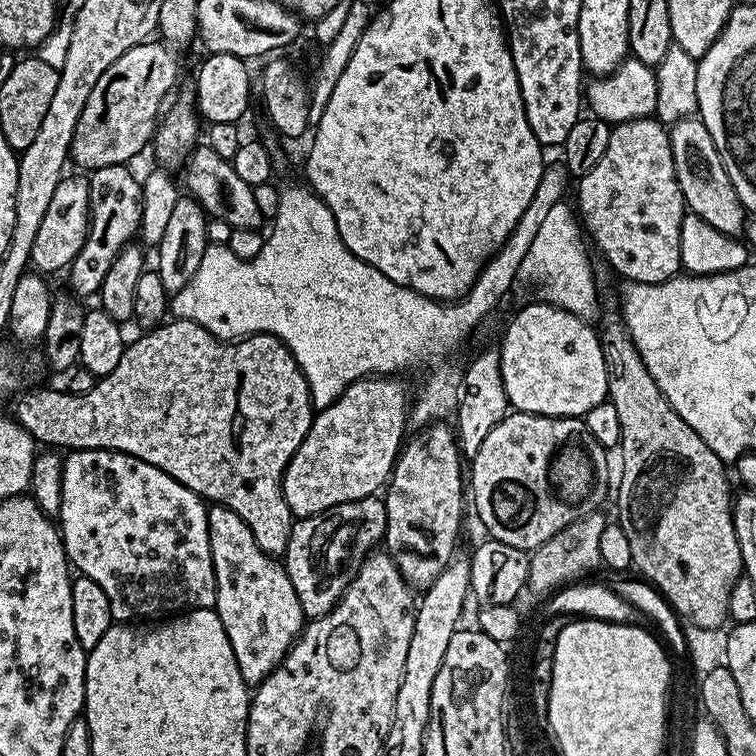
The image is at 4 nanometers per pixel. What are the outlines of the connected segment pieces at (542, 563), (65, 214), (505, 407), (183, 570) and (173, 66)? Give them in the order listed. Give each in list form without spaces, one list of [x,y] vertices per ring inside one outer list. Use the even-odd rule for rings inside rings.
[[[597,510],[583,516],[578,522],[570,522],[566,530],[558,530],[554,538],[542,542],[542,546],[531,549],[528,561],[530,562],[530,574],[528,575],[527,591],[548,592],[555,594],[562,588],[575,585],[583,581],[587,572],[601,567],[598,550],[602,547],[602,530],[606,523],[603,511]]]
[[[65,175],[54,189],[50,207],[46,210],[46,218],[42,218],[38,226],[38,234],[34,238],[34,250],[30,250],[32,260],[30,264],[37,273],[63,273],[78,256],[78,250],[82,250],[82,242],[86,242],[90,190],[87,179],[83,175],[80,176]]]
[[[492,346],[492,348],[486,349],[469,362],[468,369],[464,372],[464,388],[462,384],[462,391],[454,404],[454,416],[455,412],[456,444],[460,447],[461,457],[470,462],[478,454],[482,442],[486,442],[490,430],[494,430],[494,426],[498,426],[498,422],[502,422],[510,412],[506,390],[502,386],[502,362],[499,347]]]
[[[81,448],[72,450],[63,457],[62,470],[62,506],[58,517],[60,538],[64,542],[64,553],[68,556],[68,563],[79,575],[94,578],[98,586],[106,593],[110,601],[110,614],[116,622],[140,622],[145,618],[160,618],[165,614],[179,614],[194,608],[216,607],[216,575],[212,561],[212,547],[208,533],[208,508],[192,489],[182,486],[170,474],[158,470],[158,466],[150,466],[150,462],[142,462],[125,452],[111,452],[105,448]]]
[[[145,42],[126,50],[126,54],[98,78],[94,90],[90,90],[90,98],[74,130],[70,153],[73,165],[95,170],[102,166],[128,164],[143,148],[151,145],[162,109],[173,95],[172,87],[180,76],[180,64],[172,53],[175,51],[167,43],[152,43]]]

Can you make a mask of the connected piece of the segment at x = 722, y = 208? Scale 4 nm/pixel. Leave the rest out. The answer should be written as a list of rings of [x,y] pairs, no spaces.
[[[695,115],[687,116],[671,125],[668,137],[670,154],[674,154],[674,174],[682,190],[685,209],[691,215],[702,218],[702,222],[714,226],[714,230],[739,237],[746,223],[746,211],[740,204],[734,183],[719,156],[718,147],[702,120]]]

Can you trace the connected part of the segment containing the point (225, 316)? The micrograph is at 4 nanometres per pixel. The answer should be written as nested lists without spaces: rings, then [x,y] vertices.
[[[549,163],[542,174],[542,182],[538,182],[538,190],[534,190],[534,198],[530,198],[530,206],[526,206],[526,210],[522,213],[522,218],[518,218],[518,226],[514,226],[514,230],[508,235],[508,241],[503,244],[500,251],[484,265],[484,270],[481,272],[472,289],[466,293],[460,300],[451,302],[441,302],[439,300],[431,300],[429,296],[420,296],[412,288],[404,288],[398,282],[390,282],[390,278],[386,278],[386,274],[382,274],[378,270],[374,270],[374,266],[370,266],[366,262],[362,262],[349,248],[342,242],[342,238],[338,234],[338,226],[334,222],[334,214],[330,214],[330,210],[326,206],[326,202],[320,199],[311,188],[301,186],[301,188],[280,188],[280,205],[278,206],[278,214],[271,221],[272,233],[267,233],[262,250],[258,254],[258,258],[253,260],[243,260],[242,258],[234,258],[234,254],[228,249],[227,244],[209,244],[206,254],[202,258],[202,266],[198,266],[198,274],[194,274],[194,278],[190,278],[190,282],[186,282],[186,286],[182,286],[182,290],[178,290],[170,300],[170,312],[173,317],[189,320],[190,322],[198,322],[210,334],[214,334],[220,340],[237,341],[243,340],[245,336],[257,336],[265,332],[271,336],[276,336],[287,346],[290,354],[294,354],[294,358],[298,362],[298,366],[302,370],[302,374],[308,383],[308,393],[312,399],[313,409],[319,410],[330,406],[335,402],[344,391],[347,390],[356,380],[362,380],[370,376],[390,376],[393,374],[404,374],[407,368],[420,368],[423,364],[432,364],[439,356],[444,356],[447,352],[452,352],[496,307],[500,304],[500,299],[507,294],[512,288],[512,283],[517,283],[519,266],[522,265],[522,258],[526,255],[526,250],[530,249],[530,242],[537,235],[541,223],[548,216],[549,211],[554,207],[555,203],[563,201],[566,194],[564,191],[568,188],[570,177],[567,168],[563,163]]]

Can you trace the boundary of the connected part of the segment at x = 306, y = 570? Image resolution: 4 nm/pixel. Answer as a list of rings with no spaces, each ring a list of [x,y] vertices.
[[[379,495],[358,498],[354,502],[342,502],[330,510],[320,512],[316,516],[297,519],[293,523],[290,542],[288,549],[284,551],[282,563],[290,582],[294,582],[294,590],[298,594],[298,602],[302,602],[305,617],[325,616],[340,601],[356,576],[356,571],[364,565],[373,549],[383,541],[385,534],[386,506]]]

